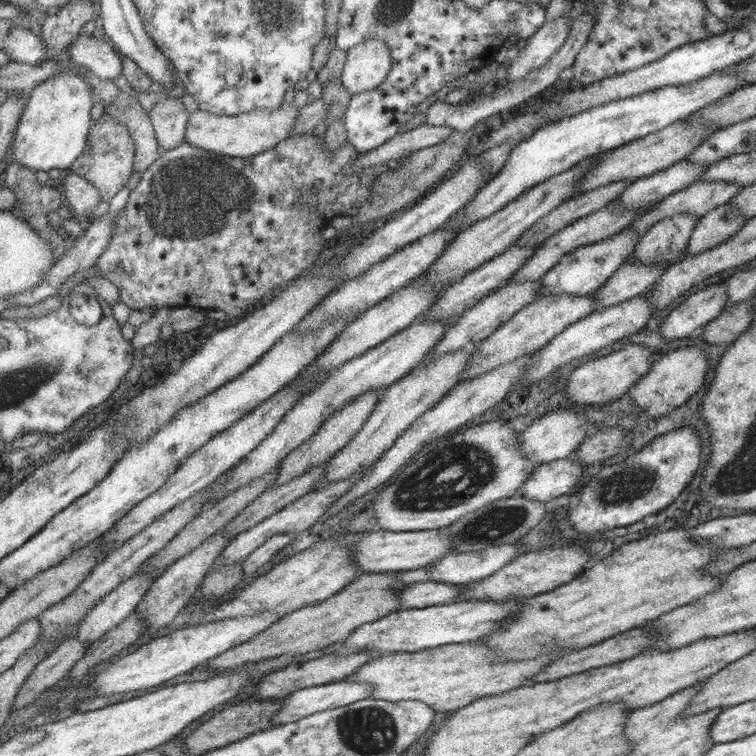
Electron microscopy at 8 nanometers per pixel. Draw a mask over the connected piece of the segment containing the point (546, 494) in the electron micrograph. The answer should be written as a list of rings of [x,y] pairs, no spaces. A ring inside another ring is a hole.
[[[574,456],[566,457],[557,461],[550,461],[535,467],[535,471],[530,474],[528,481],[524,482],[518,494],[524,495],[527,499],[535,501],[552,501],[558,496],[570,495],[583,481],[582,471],[586,466],[581,466]]]

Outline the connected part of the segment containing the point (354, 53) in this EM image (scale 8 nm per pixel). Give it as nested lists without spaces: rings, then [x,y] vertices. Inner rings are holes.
[[[377,38],[364,41],[349,50],[349,59],[342,79],[352,94],[376,90],[390,81],[394,64],[393,50],[388,42]]]

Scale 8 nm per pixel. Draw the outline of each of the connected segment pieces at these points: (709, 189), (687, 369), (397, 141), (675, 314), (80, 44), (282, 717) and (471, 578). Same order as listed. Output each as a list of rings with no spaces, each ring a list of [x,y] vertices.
[[[696,182],[686,189],[670,194],[658,206],[648,210],[646,216],[640,216],[627,228],[642,236],[656,222],[676,214],[694,215],[699,219],[714,208],[726,205],[741,189],[742,187],[734,183]]]
[[[696,346],[678,348],[668,356],[661,356],[652,365],[650,372],[640,377],[639,381],[630,388],[628,394],[632,402],[644,411],[644,416],[664,416],[674,408],[686,404],[706,382],[706,374],[708,374],[706,356],[706,352]]]
[[[422,124],[414,129],[403,131],[384,146],[362,153],[354,166],[346,170],[346,173],[354,174],[358,169],[370,169],[380,164],[395,164],[412,153],[442,142],[449,134],[452,134],[452,131],[454,129],[449,126],[432,126],[431,124]]]
[[[725,283],[713,284],[696,291],[678,307],[670,311],[662,324],[664,338],[687,338],[694,330],[706,327],[721,312],[727,303]]]
[[[82,33],[72,44],[69,58],[91,68],[101,78],[125,80],[125,59],[116,44],[106,37]]]
[[[348,680],[298,690],[298,692],[286,698],[285,707],[276,715],[274,727],[272,728],[275,728],[277,725],[290,725],[294,722],[302,721],[304,718],[325,712],[326,710],[335,710],[344,706],[351,706],[351,704],[356,702],[374,697],[374,691],[376,691],[374,686],[362,684],[362,682],[348,682]]]
[[[521,544],[491,546],[467,553],[450,552],[440,560],[426,566],[434,582],[468,585],[497,573],[520,554]]]

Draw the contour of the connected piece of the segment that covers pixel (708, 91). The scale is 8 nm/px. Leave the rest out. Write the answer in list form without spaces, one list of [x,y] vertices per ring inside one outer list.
[[[730,66],[690,84],[665,86],[643,92],[638,96],[613,100],[556,120],[550,126],[538,128],[512,149],[503,171],[490,179],[488,184],[474,195],[474,200],[460,213],[451,217],[445,226],[459,228],[461,232],[476,222],[484,221],[492,214],[498,213],[498,210],[510,205],[522,193],[530,191],[530,188],[576,167],[587,158],[611,151],[637,138],[658,132],[669,124],[685,120],[690,113],[711,102],[719,101],[742,86],[744,82],[741,82],[739,72]]]

